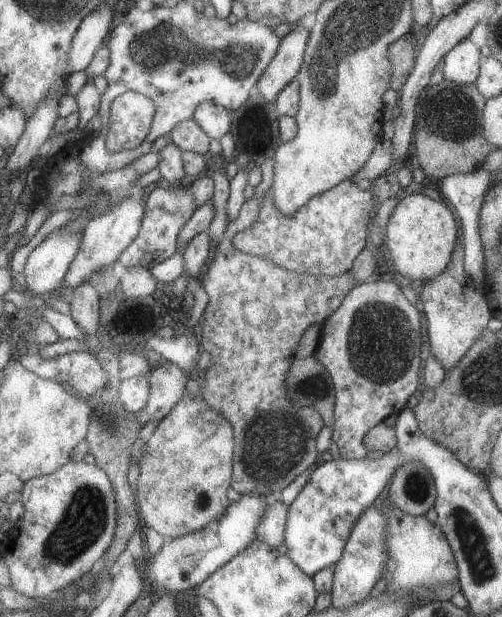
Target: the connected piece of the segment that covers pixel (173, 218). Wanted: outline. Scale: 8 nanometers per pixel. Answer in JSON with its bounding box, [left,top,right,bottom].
[116,185,195,269]

